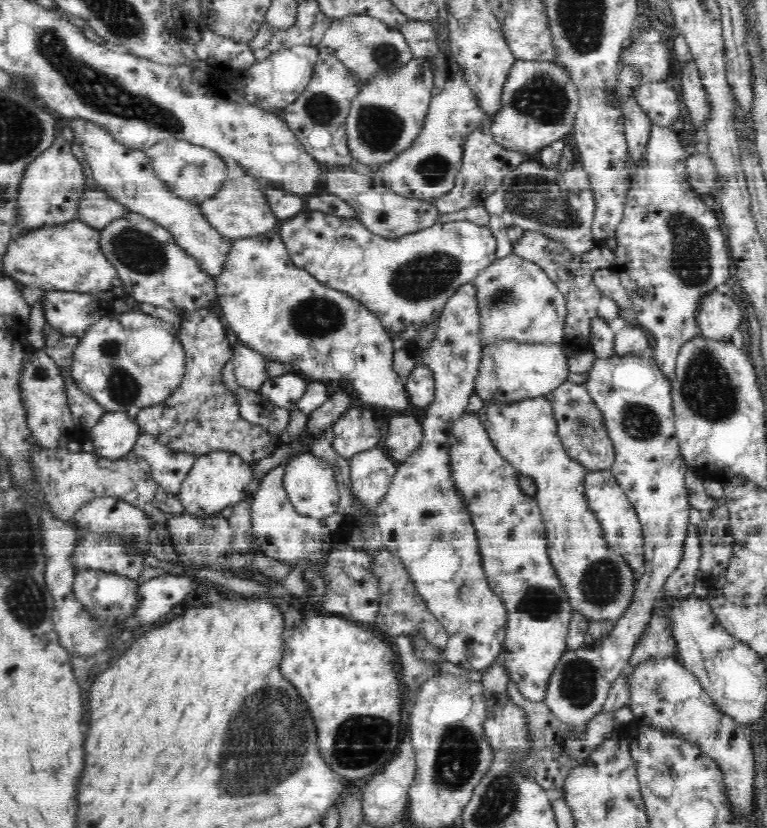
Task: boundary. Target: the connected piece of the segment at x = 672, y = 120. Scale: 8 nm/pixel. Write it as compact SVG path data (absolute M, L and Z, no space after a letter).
M646 82L637 94L637 101L649 114L654 125L677 129L682 118L680 96L669 83Z

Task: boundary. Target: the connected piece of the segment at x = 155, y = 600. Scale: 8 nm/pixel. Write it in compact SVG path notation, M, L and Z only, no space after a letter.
M169 573L149 579L141 585L140 610L137 617L130 620L128 628L160 620L160 616L165 616L176 604L182 603L199 583L194 576Z

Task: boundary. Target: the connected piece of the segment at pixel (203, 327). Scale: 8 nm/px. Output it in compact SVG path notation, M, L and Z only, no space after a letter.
M206 310L182 317L182 328L177 335L185 350L185 377L177 392L160 405L140 409L136 421L141 434L154 437L158 443L173 451L196 458L208 453L228 451L255 464L272 457L278 449L284 447L280 435L274 435L265 427L244 420L234 395L221 383L220 371L232 358L233 338L226 324Z

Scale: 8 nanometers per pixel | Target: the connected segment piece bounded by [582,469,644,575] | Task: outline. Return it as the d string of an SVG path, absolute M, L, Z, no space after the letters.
M610 469L603 471L586 471L582 478L582 500L586 508L594 514L604 540L614 551L619 552L633 567L636 575L643 572L643 526L637 517L629 498L617 483Z

